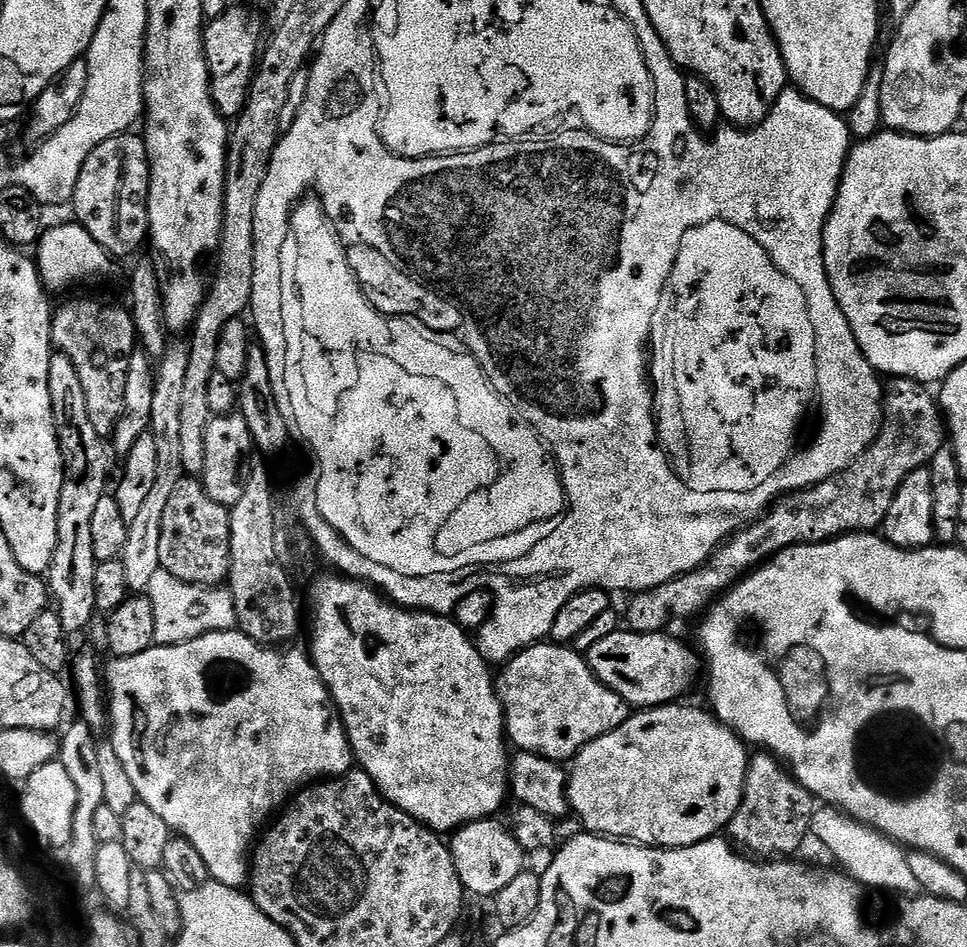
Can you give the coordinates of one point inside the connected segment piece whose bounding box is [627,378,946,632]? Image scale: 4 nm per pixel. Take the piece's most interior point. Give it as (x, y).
(913, 429)

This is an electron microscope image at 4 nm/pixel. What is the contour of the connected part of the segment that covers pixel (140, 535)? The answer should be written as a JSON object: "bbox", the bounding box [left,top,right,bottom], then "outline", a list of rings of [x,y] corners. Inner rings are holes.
{"bbox":[122,347,188,593],"outline":[[[169,347],[168,353],[158,362],[156,371],[156,385],[154,386],[154,410],[150,410],[152,427],[150,435],[158,446],[158,479],[150,489],[146,503],[141,507],[141,512],[134,518],[128,527],[128,537],[122,559],[126,566],[126,580],[133,593],[147,593],[154,574],[162,569],[159,562],[159,547],[162,537],[163,514],[169,505],[170,494],[178,486],[178,482],[185,477],[182,466],[182,386],[186,382],[186,366],[188,365],[187,347]]]}

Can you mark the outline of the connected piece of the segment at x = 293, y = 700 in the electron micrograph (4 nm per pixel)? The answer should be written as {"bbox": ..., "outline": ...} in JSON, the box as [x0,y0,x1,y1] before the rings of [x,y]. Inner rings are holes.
{"bbox":[106,630,354,889],"outline":[[[239,630],[208,632],[181,644],[153,646],[142,654],[113,659],[113,664],[109,668],[107,665],[106,668],[106,688],[110,693],[110,742],[118,758],[122,758],[122,766],[126,766],[130,782],[134,782],[139,803],[150,806],[154,814],[159,814],[162,822],[166,822],[166,826],[171,828],[177,837],[183,837],[192,843],[208,867],[209,877],[222,886],[243,889],[249,883],[250,853],[262,829],[273,819],[274,813],[283,809],[297,792],[309,782],[323,782],[329,778],[345,776],[354,768],[352,748],[348,744],[348,735],[344,723],[340,721],[336,703],[332,700],[328,687],[322,682],[311,655],[305,649],[303,652],[296,647],[281,651],[284,653],[279,656],[275,647],[254,642]]]}

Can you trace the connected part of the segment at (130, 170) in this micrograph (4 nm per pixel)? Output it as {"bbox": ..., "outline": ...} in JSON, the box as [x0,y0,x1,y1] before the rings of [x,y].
{"bbox":[70,134,152,257],"outline":[[[125,134],[115,136],[102,146],[98,146],[86,158],[82,166],[82,174],[78,178],[78,186],[74,190],[70,201],[70,208],[76,211],[75,219],[82,227],[98,241],[113,257],[128,256],[140,247],[145,247],[148,235],[148,191],[152,167],[148,164],[148,148],[144,144],[143,135]]]}

